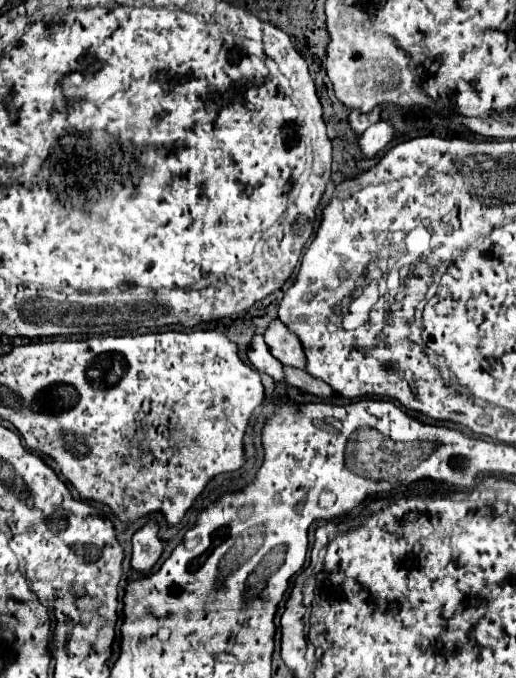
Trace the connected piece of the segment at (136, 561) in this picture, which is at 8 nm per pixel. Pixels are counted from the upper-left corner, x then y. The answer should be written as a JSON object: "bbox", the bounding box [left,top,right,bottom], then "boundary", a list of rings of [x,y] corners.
{"bbox":[130,521,164,573],"boundary":[[[150,521],[140,531],[136,531],[132,537],[132,545],[134,545],[130,559],[132,569],[136,569],[138,573],[150,573],[164,549],[162,541],[158,539],[158,525]]]}

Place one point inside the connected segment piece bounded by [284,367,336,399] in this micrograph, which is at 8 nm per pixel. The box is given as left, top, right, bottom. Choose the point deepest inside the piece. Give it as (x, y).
(297, 377)

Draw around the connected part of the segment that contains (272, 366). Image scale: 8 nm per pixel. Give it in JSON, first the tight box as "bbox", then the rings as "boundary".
{"bbox":[248,335,286,383],"boundary":[[[254,335],[252,345],[250,345],[250,349],[248,349],[248,359],[250,359],[250,363],[252,363],[258,371],[270,375],[276,383],[286,383],[286,381],[284,381],[282,363],[278,363],[278,359],[272,357],[272,353],[268,351],[268,345],[264,343],[264,337],[262,337],[262,335]]]}

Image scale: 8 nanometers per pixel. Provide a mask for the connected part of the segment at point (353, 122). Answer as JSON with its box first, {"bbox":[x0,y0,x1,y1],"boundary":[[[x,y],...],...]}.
{"bbox":[348,109,380,135],"boundary":[[[356,109],[348,115],[348,121],[350,121],[350,127],[354,129],[356,135],[362,135],[370,125],[378,123],[380,121],[380,109],[374,109],[374,113],[358,113]]]}

